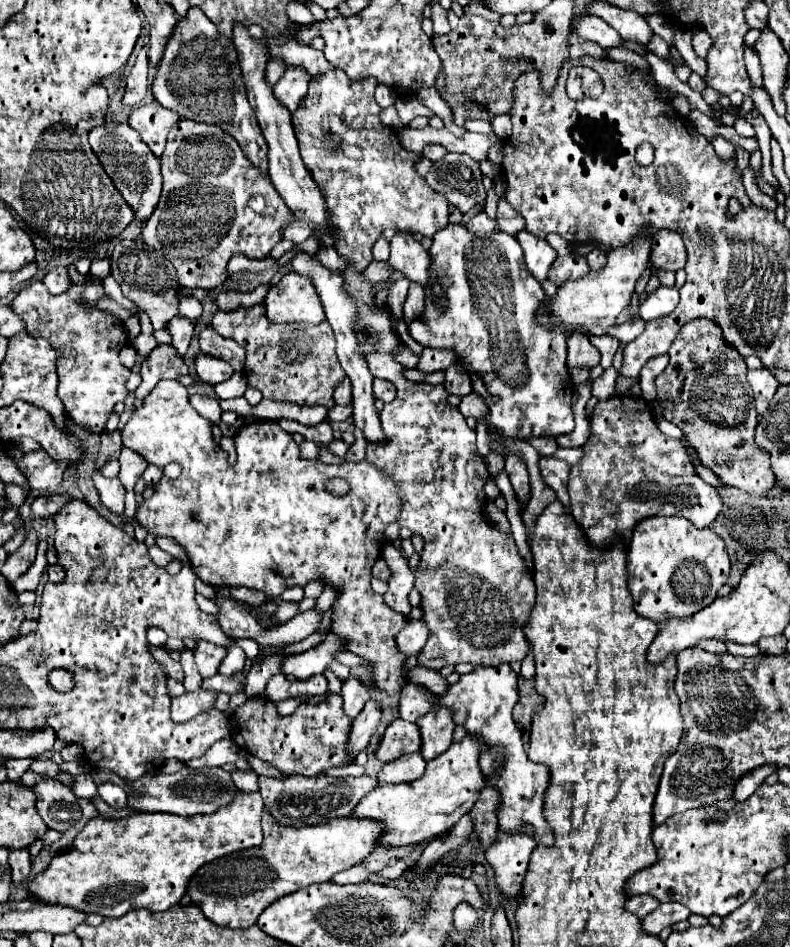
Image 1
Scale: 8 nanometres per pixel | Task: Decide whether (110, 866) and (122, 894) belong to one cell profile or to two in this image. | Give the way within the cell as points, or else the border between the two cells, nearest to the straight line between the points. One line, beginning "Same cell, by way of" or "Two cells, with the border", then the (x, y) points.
Same cell, by way of (118, 879)

